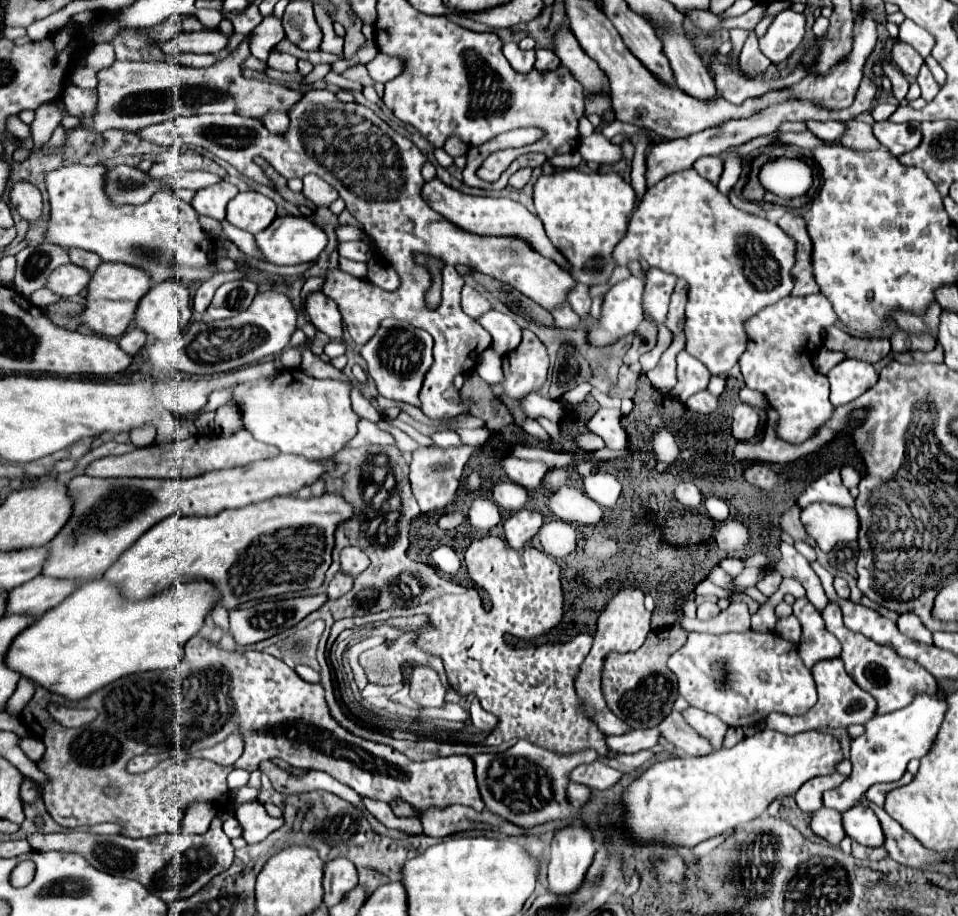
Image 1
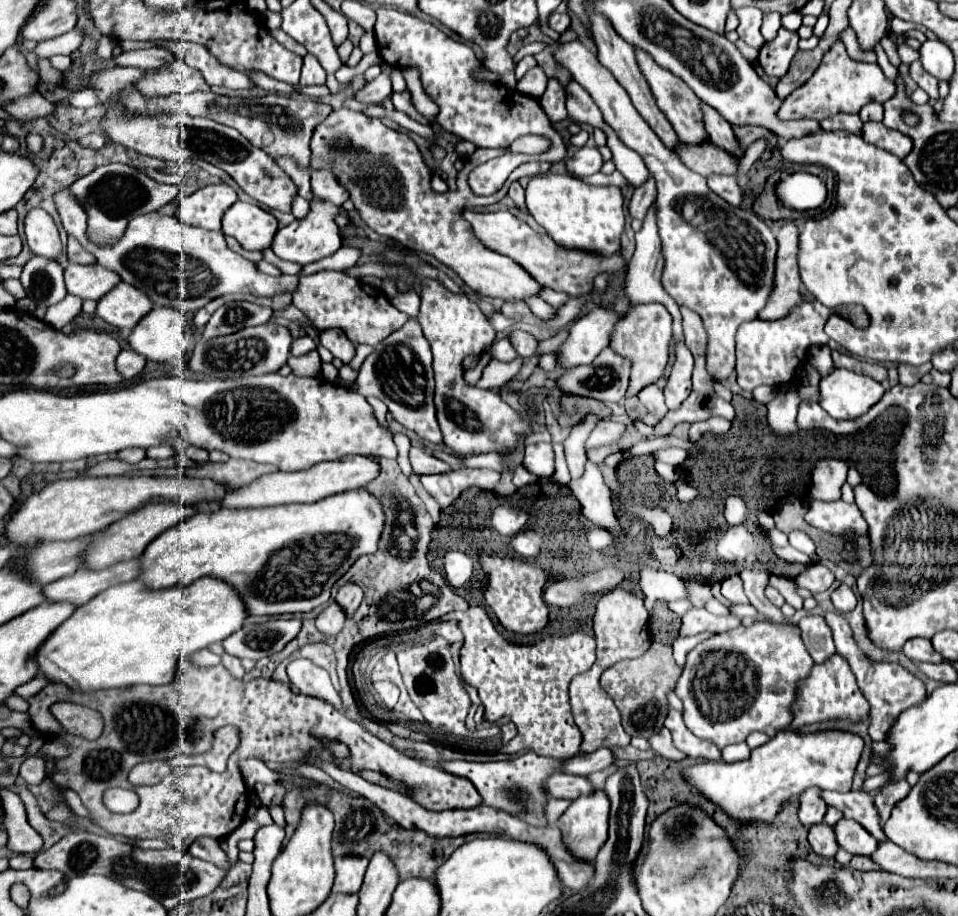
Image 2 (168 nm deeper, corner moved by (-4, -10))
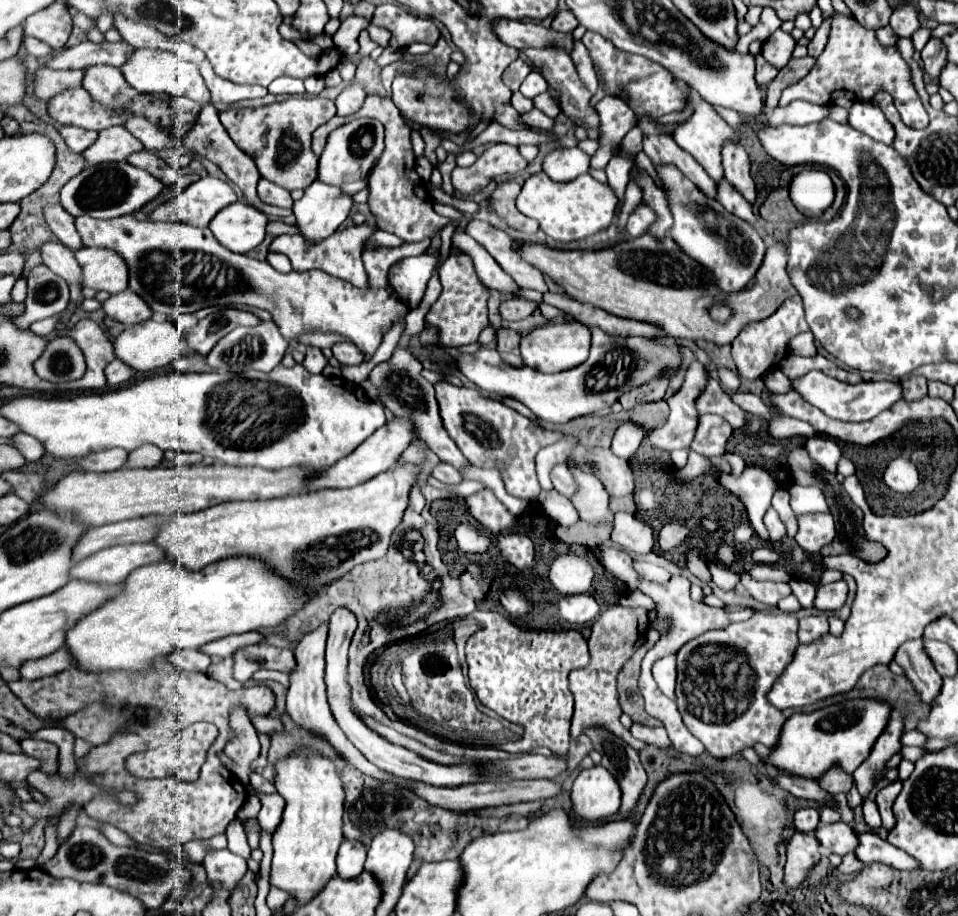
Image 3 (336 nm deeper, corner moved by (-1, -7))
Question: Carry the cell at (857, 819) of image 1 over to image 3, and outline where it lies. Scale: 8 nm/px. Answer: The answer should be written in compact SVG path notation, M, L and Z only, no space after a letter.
M820 822L814 834L816 834L820 848L826 854L838 854L838 856L854 852L856 840L858 840L856 832L844 822L836 822L836 824L822 824Z

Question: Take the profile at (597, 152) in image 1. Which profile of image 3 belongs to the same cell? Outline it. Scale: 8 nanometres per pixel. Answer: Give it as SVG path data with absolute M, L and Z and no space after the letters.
M554 148L542 160L542 170L554 182L570 182L590 168L590 156L580 148Z

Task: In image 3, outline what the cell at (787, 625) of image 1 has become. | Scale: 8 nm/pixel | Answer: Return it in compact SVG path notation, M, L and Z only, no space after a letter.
M756 565L750 570L756 580L770 580L774 582L788 582L791 576L787 571L775 565Z

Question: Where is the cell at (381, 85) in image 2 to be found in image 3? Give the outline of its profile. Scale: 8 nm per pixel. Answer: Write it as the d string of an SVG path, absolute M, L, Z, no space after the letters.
M352 82L344 88L344 92L336 98L336 116L350 116L350 114L356 114L362 104L364 104L364 98L366 98L366 92L360 84Z

